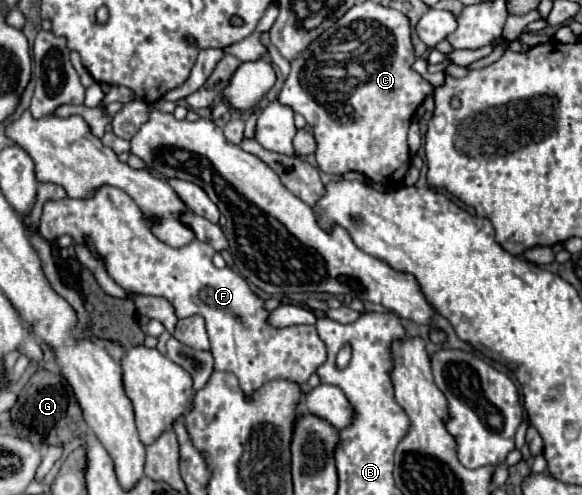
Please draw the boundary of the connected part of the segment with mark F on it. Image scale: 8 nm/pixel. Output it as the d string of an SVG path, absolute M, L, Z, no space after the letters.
M110 185L100 187L92 199L60 199L60 201L48 201L44 205L44 213L40 219L40 235L48 241L56 241L64 233L74 237L74 243L92 241L96 251L102 259L106 259L106 271L108 275L126 291L138 293L138 295L158 295L166 297L174 309L176 315L182 317L182 313L198 313L206 321L206 331L210 337L210 351L214 355L214 369L218 371L232 371L244 395L250 399L256 389L260 389L266 381L286 379L294 381L296 385L304 387L308 383L308 377L324 363L326 359L326 347L322 339L318 337L318 331L314 325L290 325L290 327L274 327L270 325L270 311L264 309L264 299L260 299L248 285L248 281L238 275L236 271L224 267L218 269L212 265L214 249L206 243L192 241L186 247L174 249L162 241L158 241L148 227L148 221L142 217L142 211L138 205L122 191Z

